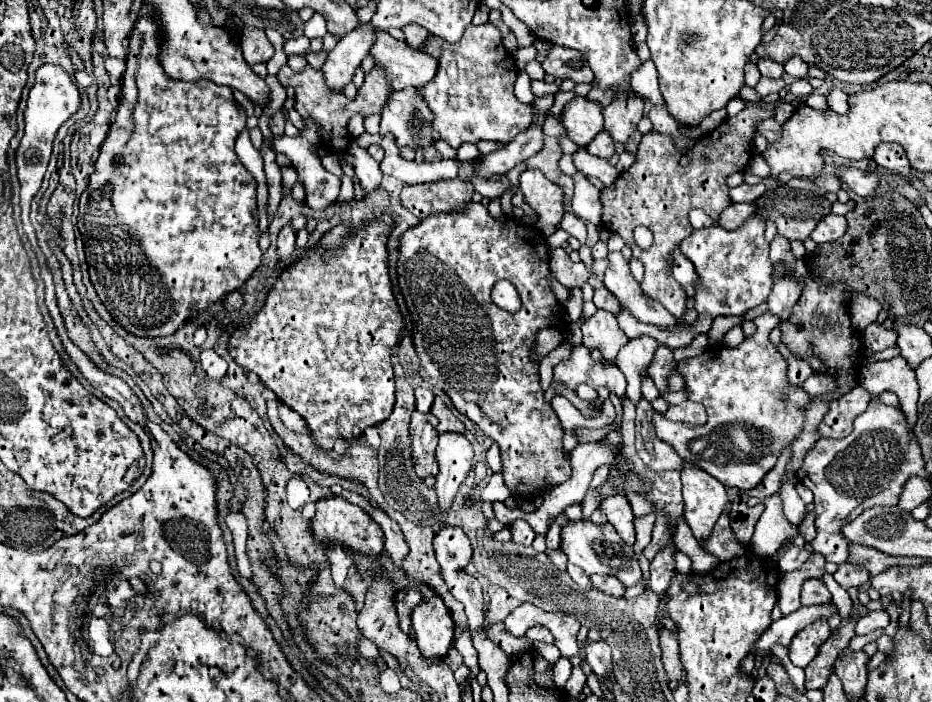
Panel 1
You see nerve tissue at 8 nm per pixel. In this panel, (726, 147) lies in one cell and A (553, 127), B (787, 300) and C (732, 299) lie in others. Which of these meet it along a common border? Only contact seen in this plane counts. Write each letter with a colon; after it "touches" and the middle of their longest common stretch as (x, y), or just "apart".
A: apart
B: apart
C: touches (684, 238)

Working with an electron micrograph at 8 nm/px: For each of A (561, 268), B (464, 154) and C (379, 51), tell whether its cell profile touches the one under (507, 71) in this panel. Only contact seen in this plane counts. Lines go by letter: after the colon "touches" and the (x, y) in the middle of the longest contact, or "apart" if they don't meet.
A: apart
B: touches (466, 142)
C: touches (437, 67)

